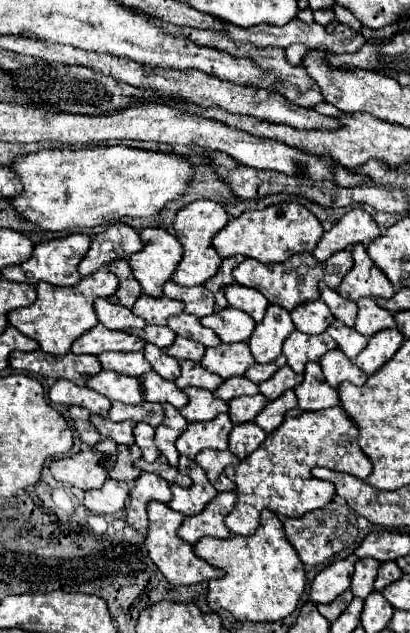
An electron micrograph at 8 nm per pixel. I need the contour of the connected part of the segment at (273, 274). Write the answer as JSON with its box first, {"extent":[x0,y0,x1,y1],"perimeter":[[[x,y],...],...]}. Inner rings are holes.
{"extent":[232,250,354,310],"perimeter":[[[342,250],[334,256],[330,256],[326,262],[318,262],[310,252],[302,252],[302,254],[290,256],[290,260],[282,262],[282,264],[260,264],[254,258],[246,258],[242,264],[238,264],[234,268],[232,276],[236,278],[238,284],[262,292],[270,304],[278,304],[278,306],[284,306],[286,310],[294,310],[298,304],[306,304],[306,302],[318,298],[320,280],[324,280],[332,290],[338,288],[344,272],[350,272],[352,266],[354,266],[354,262],[352,262],[352,254],[348,250]]]}

